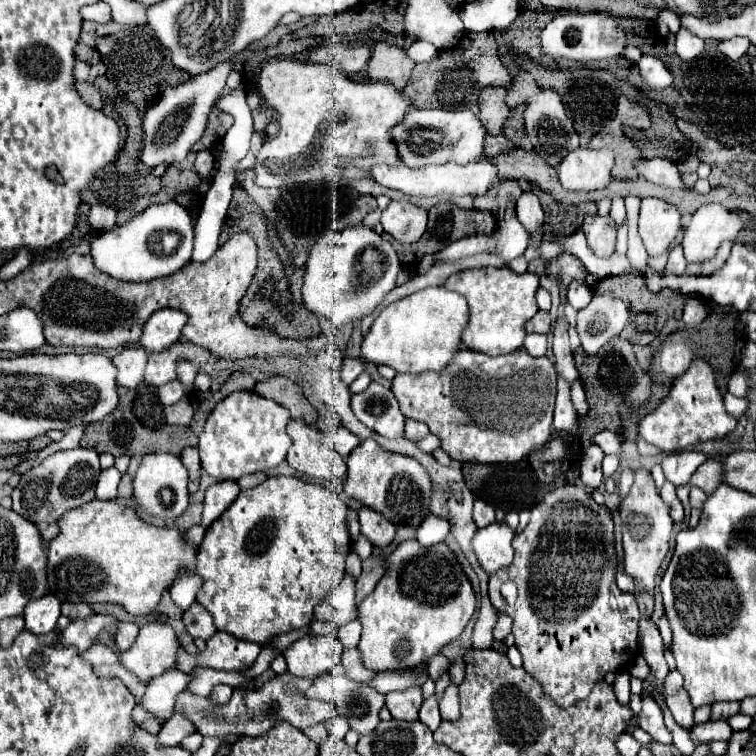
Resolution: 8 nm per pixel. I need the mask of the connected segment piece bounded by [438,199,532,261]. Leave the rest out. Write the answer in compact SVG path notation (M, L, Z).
M510 199L506 205L504 217L496 223L494 231L490 235L470 235L462 237L460 241L448 245L438 259L460 259L476 253L496 253L506 261L512 261L520 255L530 245L530 231L518 221L516 217L516 205Z

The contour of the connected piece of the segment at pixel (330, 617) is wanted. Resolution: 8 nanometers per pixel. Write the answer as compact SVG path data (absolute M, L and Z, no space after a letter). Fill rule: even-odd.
M346 575L338 587L328 592L328 595L314 607L314 619L330 621L334 625L344 625L356 619L356 603L354 603L354 579Z

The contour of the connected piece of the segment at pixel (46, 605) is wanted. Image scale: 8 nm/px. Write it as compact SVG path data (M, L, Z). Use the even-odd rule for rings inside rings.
M50 593L40 599L34 599L24 607L26 629L38 635L54 631L58 617L60 617L60 601L56 599L56 595Z

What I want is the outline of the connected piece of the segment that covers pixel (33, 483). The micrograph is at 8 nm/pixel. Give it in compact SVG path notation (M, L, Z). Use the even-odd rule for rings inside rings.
M76 447L68 451L56 451L48 455L40 465L32 467L30 471L20 475L18 485L12 491L12 509L26 519L32 519L44 541L50 541L58 535L58 521L60 517L76 507L82 507L84 503L90 503L94 499L94 487L100 475L98 465L98 453L92 449Z

